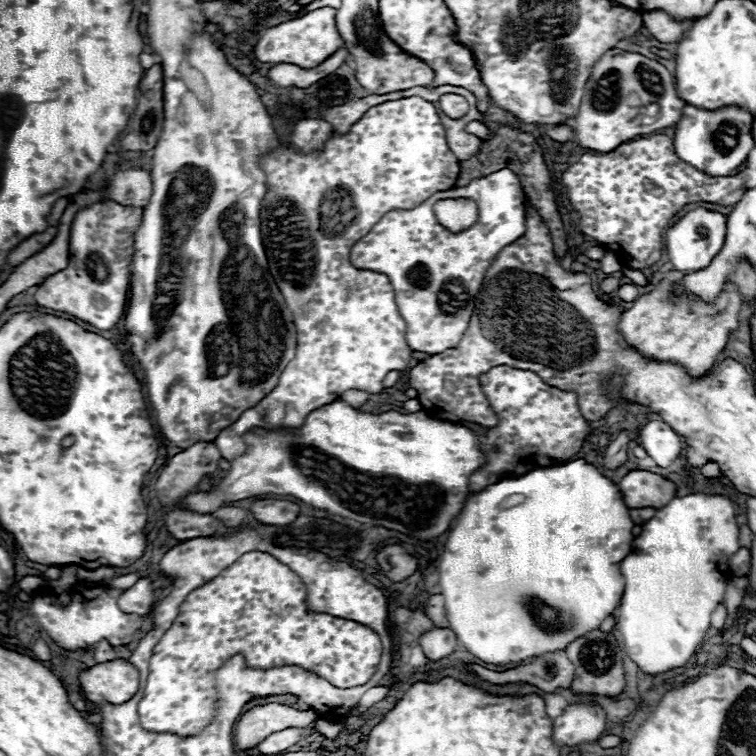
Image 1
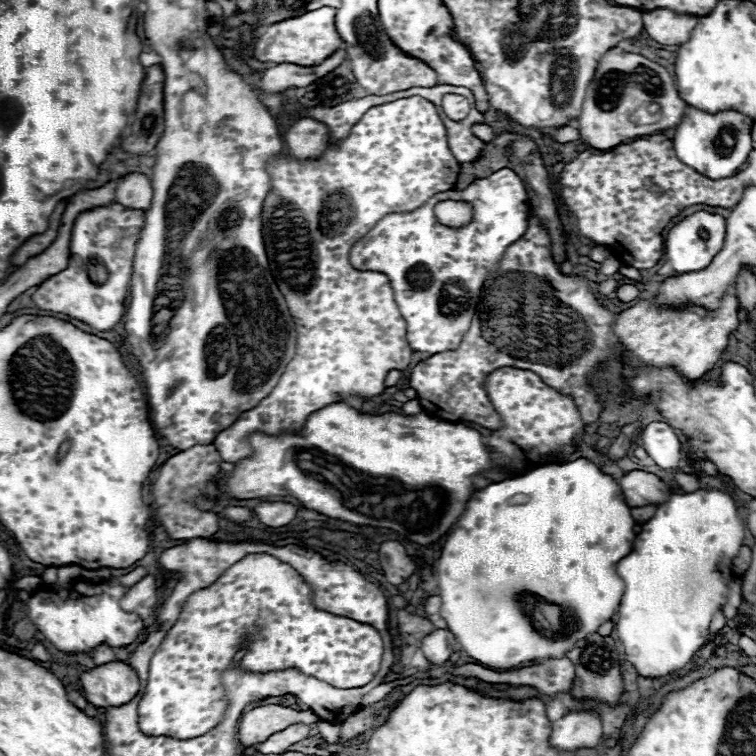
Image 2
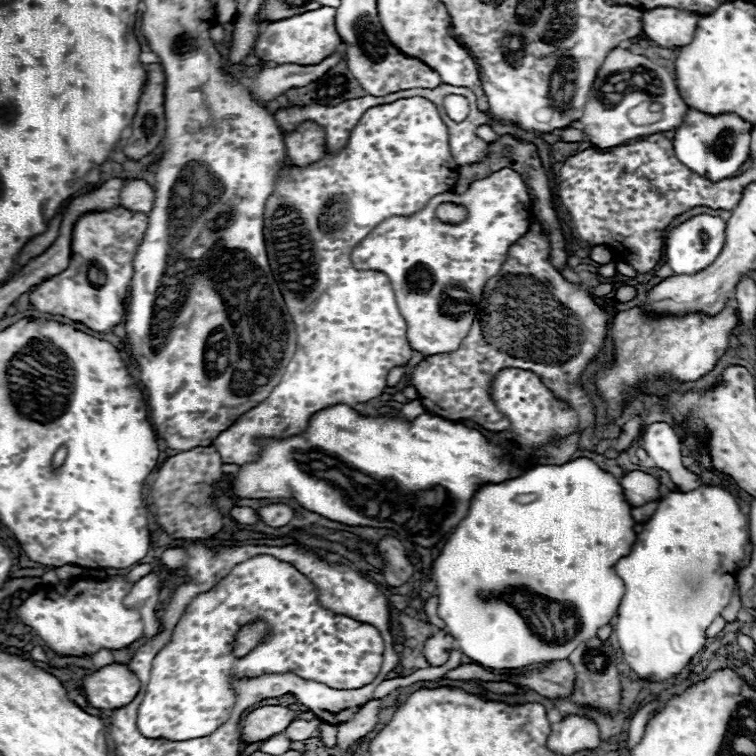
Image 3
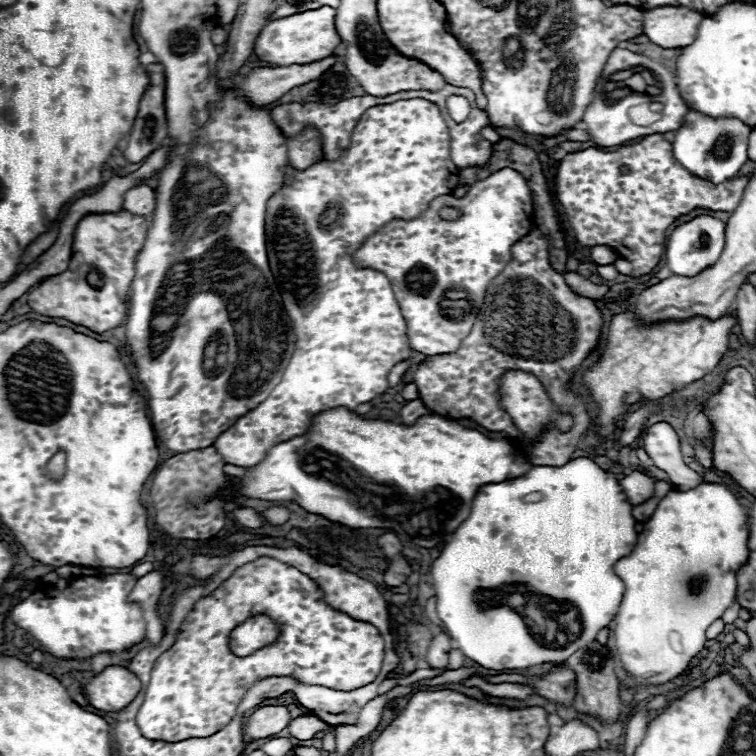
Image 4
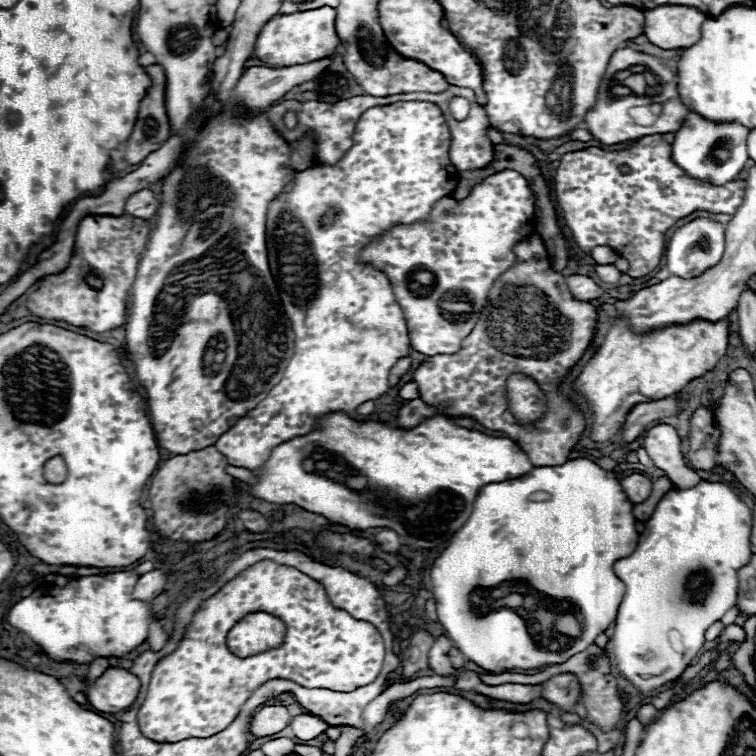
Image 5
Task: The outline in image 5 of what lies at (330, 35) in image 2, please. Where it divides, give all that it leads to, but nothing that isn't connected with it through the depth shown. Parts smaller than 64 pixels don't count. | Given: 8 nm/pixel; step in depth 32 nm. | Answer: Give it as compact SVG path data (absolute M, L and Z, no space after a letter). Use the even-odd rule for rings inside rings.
M330 6L292 12L292 14L278 14L262 26L254 54L262 62L276 68L284 68L290 64L308 64L314 60L322 60L322 56L332 56L336 46L340 44L340 38L334 28L334 20L336 20L336 10Z

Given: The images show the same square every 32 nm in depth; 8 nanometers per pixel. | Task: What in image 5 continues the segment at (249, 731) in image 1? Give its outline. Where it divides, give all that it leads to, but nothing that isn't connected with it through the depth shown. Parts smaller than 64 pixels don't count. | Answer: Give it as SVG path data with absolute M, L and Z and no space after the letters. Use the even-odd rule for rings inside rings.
M264 706L252 716L250 732L254 736L270 736L284 730L290 724L290 714L286 706Z

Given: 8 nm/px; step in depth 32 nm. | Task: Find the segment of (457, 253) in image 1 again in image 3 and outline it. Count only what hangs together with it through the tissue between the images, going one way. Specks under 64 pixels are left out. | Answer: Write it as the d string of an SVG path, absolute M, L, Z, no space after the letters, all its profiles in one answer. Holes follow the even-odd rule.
M502 168L470 184L462 196L454 192L438 194L414 216L384 220L352 250L352 264L358 270L370 268L388 276L398 308L408 324L412 350L426 356L454 352L472 328L486 282L500 272L510 244L530 230L530 222L532 202L526 182L518 172ZM442 202L464 206L468 218L460 224L440 222L436 208Z

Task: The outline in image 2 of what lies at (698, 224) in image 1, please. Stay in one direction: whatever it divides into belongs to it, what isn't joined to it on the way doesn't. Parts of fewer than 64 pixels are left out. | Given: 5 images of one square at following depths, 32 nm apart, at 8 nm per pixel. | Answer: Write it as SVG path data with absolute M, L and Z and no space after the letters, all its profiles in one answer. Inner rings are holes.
M696 212L688 216L686 220L678 222L666 236L666 256L674 272L678 274L688 274L688 272L698 272L710 266L714 256L722 250L724 246L724 234L726 234L726 220L718 214L708 214L708 212Z

